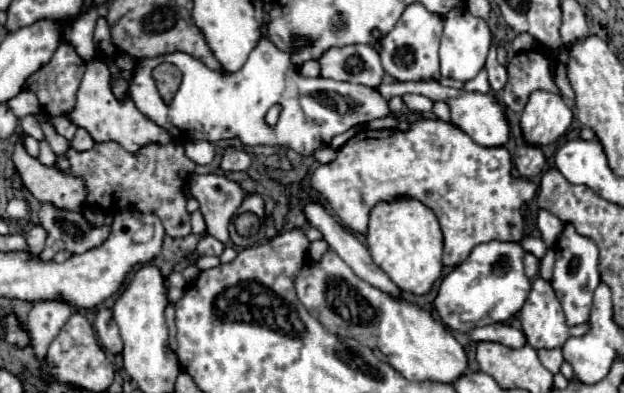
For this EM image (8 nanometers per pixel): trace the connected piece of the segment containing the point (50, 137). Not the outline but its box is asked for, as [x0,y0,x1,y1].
[38,115,70,157]

